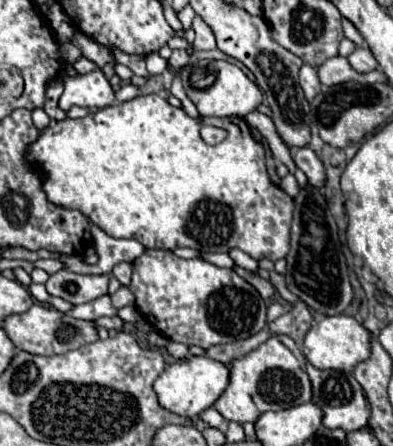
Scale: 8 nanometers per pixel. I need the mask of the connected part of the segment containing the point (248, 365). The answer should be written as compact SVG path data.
M274 334L258 350L230 364L230 384L214 408L234 422L256 422L268 410L286 410L312 398L312 384L306 374L306 358L290 336Z

